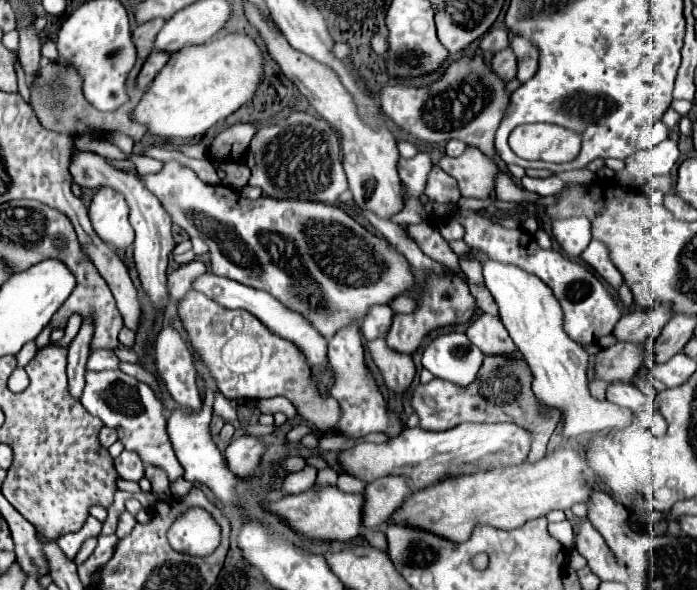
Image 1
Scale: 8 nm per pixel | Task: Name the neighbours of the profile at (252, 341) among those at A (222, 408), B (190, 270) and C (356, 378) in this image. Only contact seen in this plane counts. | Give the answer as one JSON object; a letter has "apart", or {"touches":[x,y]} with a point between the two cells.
{"A":{"touches":[224,395]},"B":{"touches":[185,294]},"C":{"touches":[339,409]}}

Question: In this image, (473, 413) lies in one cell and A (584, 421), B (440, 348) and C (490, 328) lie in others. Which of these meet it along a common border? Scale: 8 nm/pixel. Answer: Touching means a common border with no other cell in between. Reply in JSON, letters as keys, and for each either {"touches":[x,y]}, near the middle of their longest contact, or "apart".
{"A":{"touches":[531,385]},"B":{"touches":[459,384]},"C":{"touches":[501,353]}}

